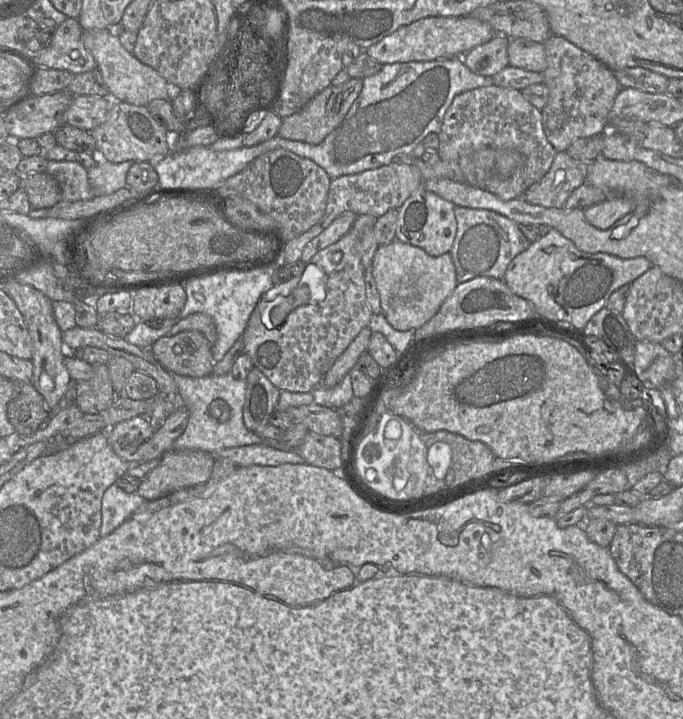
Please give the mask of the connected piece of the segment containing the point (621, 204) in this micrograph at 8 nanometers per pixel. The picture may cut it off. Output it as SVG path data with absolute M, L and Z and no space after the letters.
M612 196L605 201L584 209L584 215L589 224L599 230L607 230L618 220L635 209L635 203L630 198Z

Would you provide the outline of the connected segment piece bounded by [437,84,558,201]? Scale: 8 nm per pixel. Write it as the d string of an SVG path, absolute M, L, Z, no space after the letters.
M494 84L458 94L445 113L438 134L437 152L441 161L458 161L473 152L486 149L513 149L526 157L526 165L506 179L492 179L486 191L504 201L519 198L526 189L542 179L558 151L544 132L541 111L527 101L520 90Z

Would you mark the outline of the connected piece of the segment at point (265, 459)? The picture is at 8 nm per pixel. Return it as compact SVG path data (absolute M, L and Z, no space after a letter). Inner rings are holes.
M229 372L223 376L208 375L205 377L190 377L171 373L178 387L178 393L190 412L187 427L178 437L172 449L201 450L211 453L214 460L225 458L232 461L238 467L250 465L278 466L285 463L306 463L300 455L299 449L290 449L283 442L272 439L262 439L256 433L250 431L243 422L243 407L246 399L246 380L237 380ZM216 400L224 400L230 408L229 419L219 421L209 413L210 404Z

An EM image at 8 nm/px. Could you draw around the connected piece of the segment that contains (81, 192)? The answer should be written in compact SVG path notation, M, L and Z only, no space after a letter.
M49 160L46 172L57 180L62 193L62 200L78 201L94 198L87 169L77 161Z

